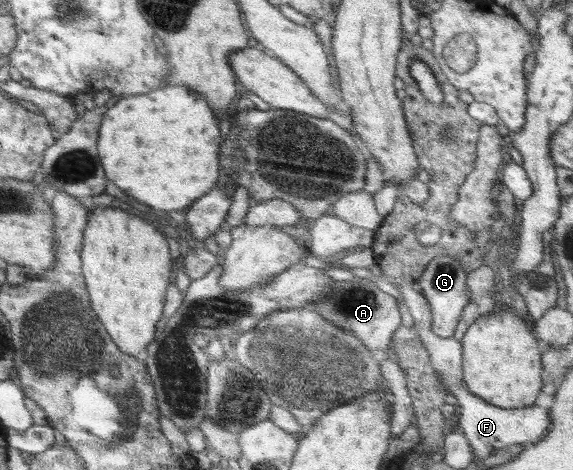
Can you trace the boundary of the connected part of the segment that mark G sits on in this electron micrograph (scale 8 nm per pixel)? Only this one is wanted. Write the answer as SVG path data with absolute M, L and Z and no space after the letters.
M439 256L429 263L417 281L420 291L430 303L433 334L441 338L452 338L464 307L469 303L470 291L466 286L465 268L451 256Z

